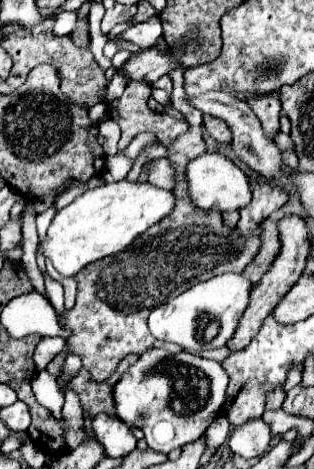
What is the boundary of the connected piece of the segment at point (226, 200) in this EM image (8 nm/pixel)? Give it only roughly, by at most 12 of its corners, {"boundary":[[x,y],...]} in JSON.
{"boundary":[[229,158],[189,160],[185,180],[201,210],[239,210],[247,176]]}

